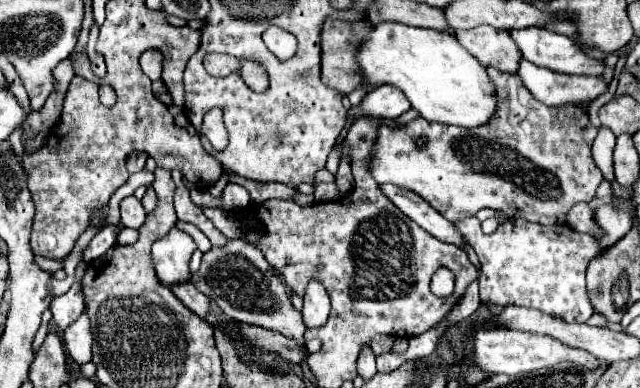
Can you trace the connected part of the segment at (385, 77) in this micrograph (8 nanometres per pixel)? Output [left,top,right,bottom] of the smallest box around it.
[348,22,496,128]

